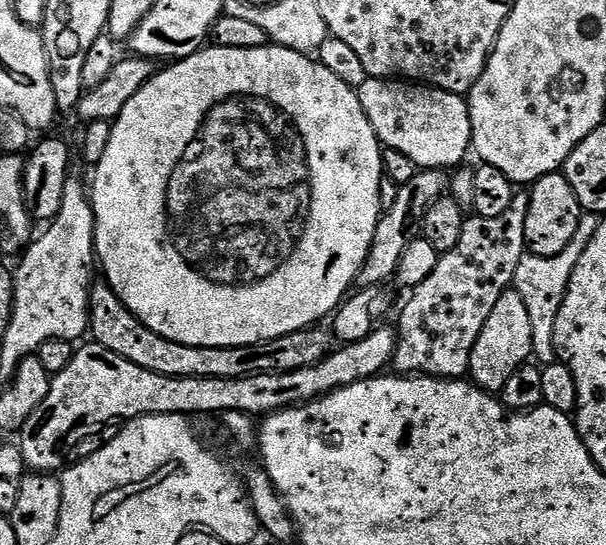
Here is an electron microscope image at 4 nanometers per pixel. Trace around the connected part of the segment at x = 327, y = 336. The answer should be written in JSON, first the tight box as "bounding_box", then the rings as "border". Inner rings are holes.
{"bounding_box":[90,283,334,379],"border":[[[96,283],[92,287],[90,337],[95,344],[114,351],[114,355],[122,355],[122,359],[138,367],[146,367],[146,371],[178,379],[246,379],[246,375],[302,371],[329,357],[334,348],[334,334],[331,328],[320,323],[309,325],[307,329],[290,331],[290,335],[282,335],[278,339],[242,347],[194,347],[178,343],[143,325],[106,283]]]}

